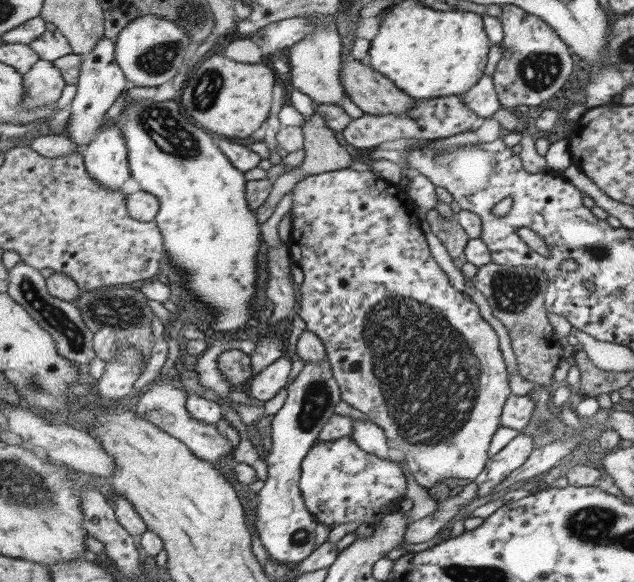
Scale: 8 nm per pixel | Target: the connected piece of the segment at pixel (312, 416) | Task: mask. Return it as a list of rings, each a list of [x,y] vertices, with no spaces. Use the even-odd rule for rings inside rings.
[[[330,360],[307,362],[301,373],[288,385],[288,398],[272,421],[271,450],[265,457],[268,472],[265,487],[258,492],[257,533],[272,559],[299,563],[315,549],[315,529],[319,524],[305,504],[300,488],[302,463],[319,439],[321,430],[333,417],[342,399]]]

